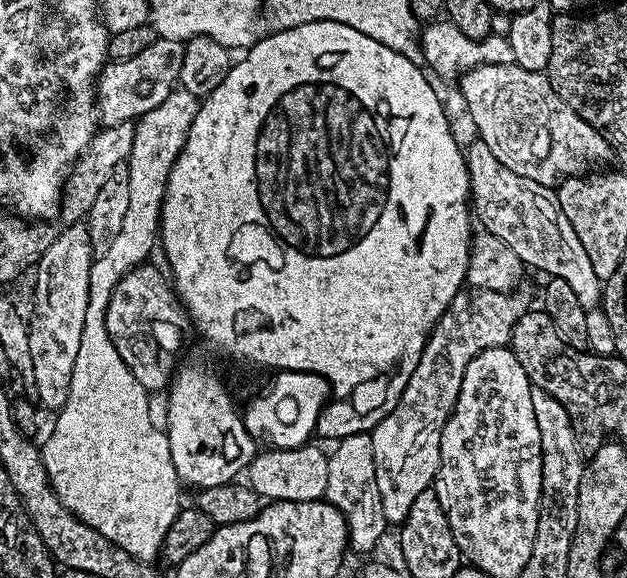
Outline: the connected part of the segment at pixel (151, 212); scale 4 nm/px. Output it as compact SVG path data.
M174 89L167 101L163 101L163 105L151 109L151 113L136 120L135 141L131 145L127 160L131 185L131 193L127 197L127 213L123 217L119 233L115 233L115 241L111 241L108 249L100 252L93 260L87 319L83 321L83 341L79 341L79 354L75 356L75 373L71 373L69 400L61 411L56 412L54 419L57 420L53 423L49 440L40 444L43 465L49 474L49 484L55 489L66 509L78 519L82 519L91 529L103 533L107 541L119 545L119 549L127 549L131 557L146 561L156 560L161 554L167 529L171 529L171 521L175 521L183 506L183 484L178 479L177 470L171 461L168 434L153 424L153 415L149 412L150 396L145 387L135 381L131 369L123 365L123 357L119 357L107 333L105 314L111 301L111 293L119 285L119 281L132 267L146 262L152 256L149 254L153 247L155 251L158 246L167 181L187 141L187 133L191 129L191 121L195 121L198 106L198 96L184 89Z

